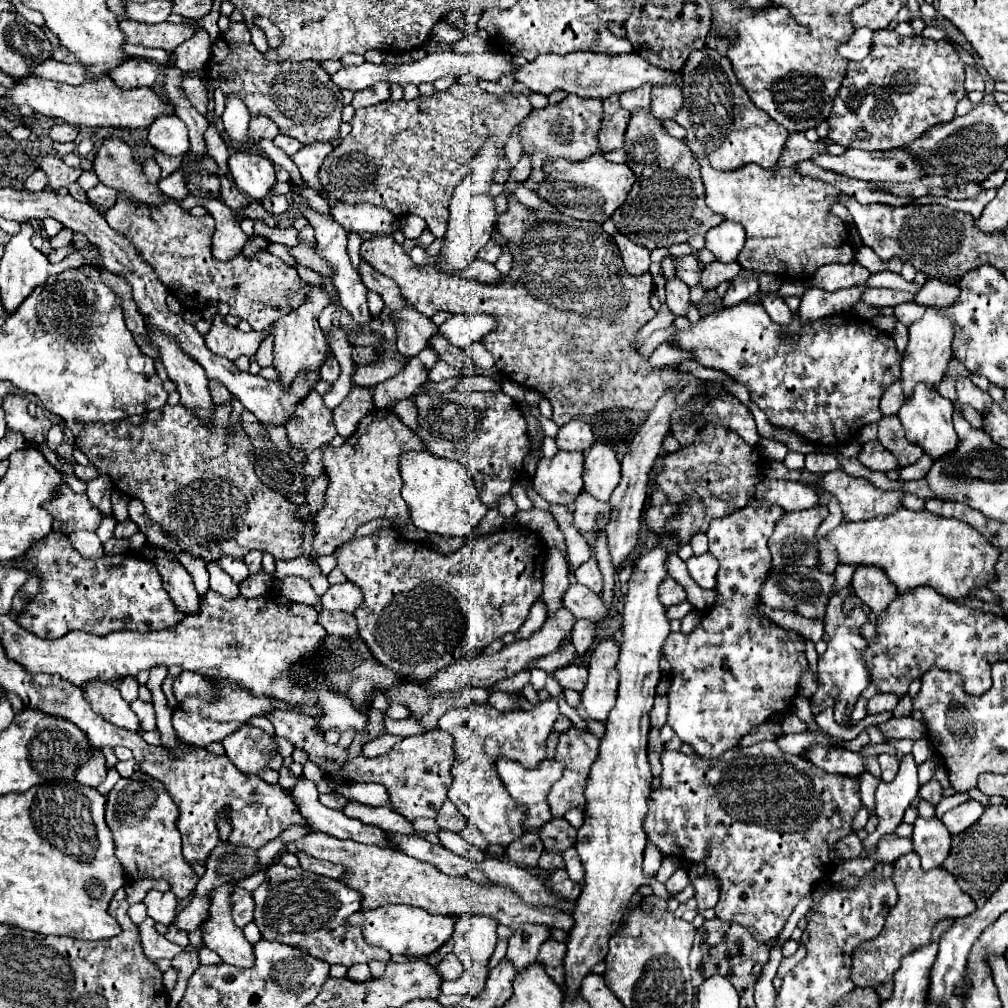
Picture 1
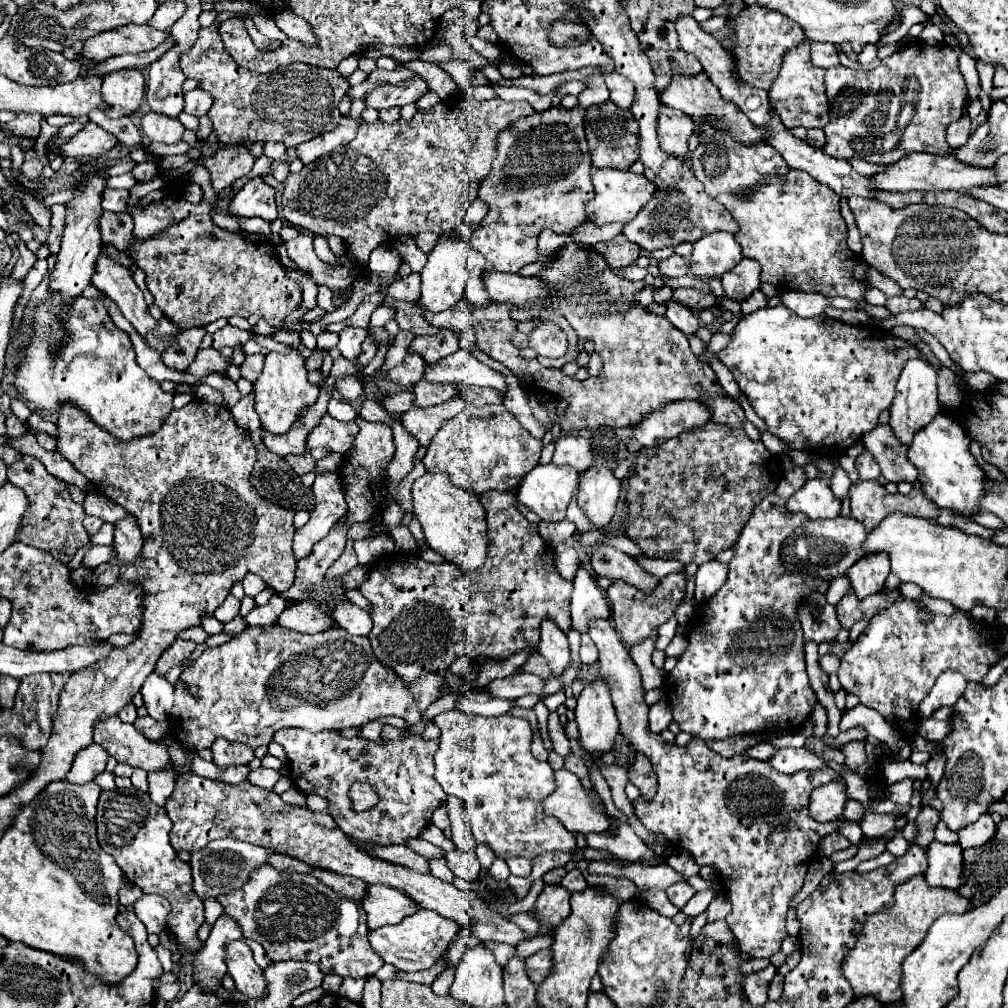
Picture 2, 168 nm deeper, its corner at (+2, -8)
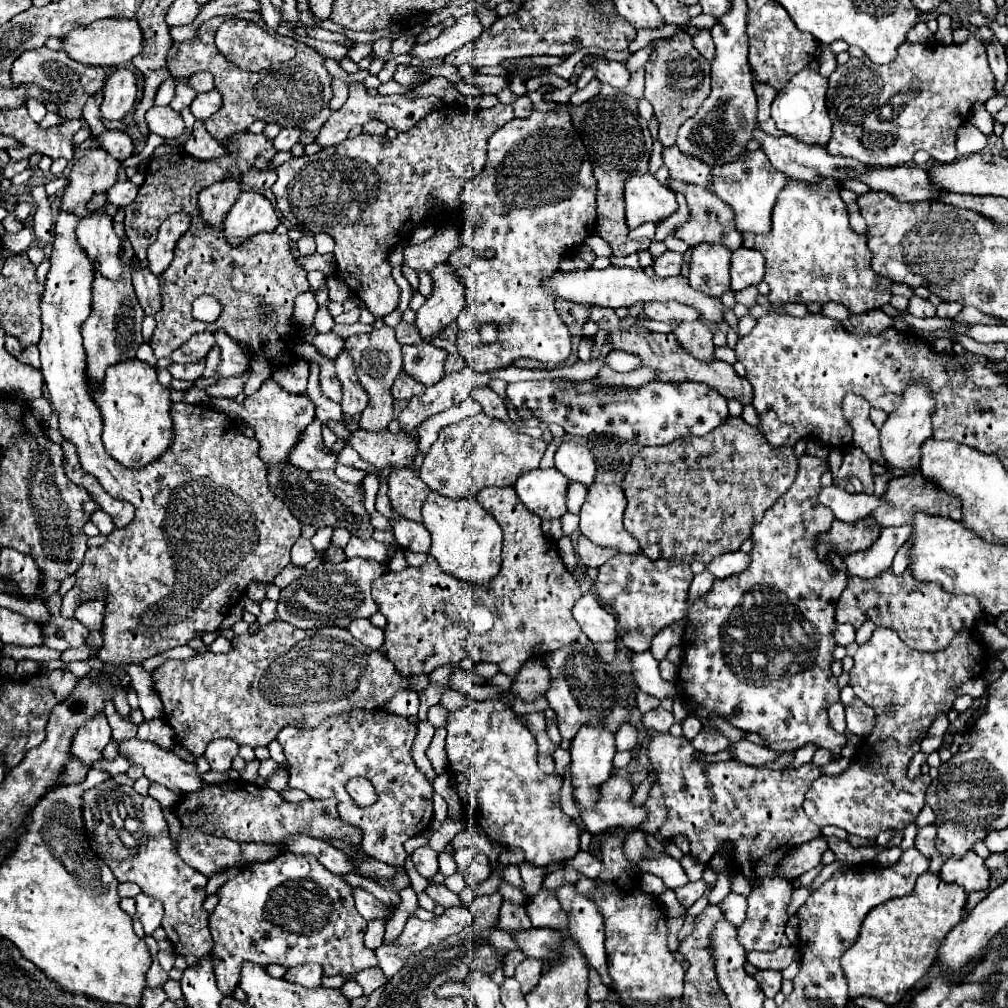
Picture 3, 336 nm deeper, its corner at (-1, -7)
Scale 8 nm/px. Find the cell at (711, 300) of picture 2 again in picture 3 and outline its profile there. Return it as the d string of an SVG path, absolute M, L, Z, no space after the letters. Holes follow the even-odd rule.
M645 303L643 305L643 313L649 319L655 321L675 321L675 323L683 323L683 321L695 321L701 318L701 315L694 307L685 307L681 303Z

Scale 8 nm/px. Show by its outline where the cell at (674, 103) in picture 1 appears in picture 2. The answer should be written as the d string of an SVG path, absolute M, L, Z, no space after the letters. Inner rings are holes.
M660 106L656 132L658 132L658 142L664 152L670 152L682 158L690 156L688 146L686 146L690 134L694 132L694 120L690 120L690 116L686 116L684 112Z

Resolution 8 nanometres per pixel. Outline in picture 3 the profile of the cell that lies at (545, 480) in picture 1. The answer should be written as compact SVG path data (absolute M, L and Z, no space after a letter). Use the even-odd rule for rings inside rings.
M555 467L533 469L513 485L519 501L537 517L561 519L567 513L567 479Z

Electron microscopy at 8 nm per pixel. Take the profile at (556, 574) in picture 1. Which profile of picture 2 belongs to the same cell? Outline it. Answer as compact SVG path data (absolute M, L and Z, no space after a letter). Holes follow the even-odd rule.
M550 618L542 620L542 624L540 624L540 644L538 644L538 650L548 660L554 676L562 674L564 668L570 664L570 650L568 650L566 634Z

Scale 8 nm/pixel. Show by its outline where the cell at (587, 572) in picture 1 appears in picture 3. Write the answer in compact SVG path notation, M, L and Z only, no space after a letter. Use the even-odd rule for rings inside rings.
M593 593L583 595L575 607L573 607L573 617L579 623L581 631L593 641L615 641L617 639L617 621L615 617L599 605L597 597Z

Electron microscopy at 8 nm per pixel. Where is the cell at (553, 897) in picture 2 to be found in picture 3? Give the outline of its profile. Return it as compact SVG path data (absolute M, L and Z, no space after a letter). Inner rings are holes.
M541 889L535 897L531 897L527 901L527 915L533 923L533 927L549 927L549 929L565 929L567 923L567 915L561 909L555 893Z

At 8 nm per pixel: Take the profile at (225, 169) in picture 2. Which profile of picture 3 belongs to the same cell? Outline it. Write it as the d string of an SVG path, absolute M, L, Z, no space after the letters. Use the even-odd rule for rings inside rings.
M227 179L223 183L215 183L213 187L207 187L199 193L199 207L201 217L207 227L223 229L223 221L233 207L235 199L241 193L241 181Z

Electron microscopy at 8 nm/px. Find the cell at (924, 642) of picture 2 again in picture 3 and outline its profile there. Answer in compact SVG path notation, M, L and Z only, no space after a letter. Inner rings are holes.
M877 627L873 637L859 645L855 657L855 665L849 671L851 679L849 685L853 687L855 695L875 711L877 723L873 731L863 739L863 749L861 749L861 759L865 759L863 767L847 767L839 775L821 775L817 781L813 781L811 789L805 795L803 809L807 817L823 827L823 825L837 825L845 829L849 835L857 837L869 837L875 839L881 831L893 829L893 831L903 831L909 823L915 821L919 815L921 807L925 805L925 791L931 783L931 777L917 777L909 779L907 777L907 767L911 757L921 749L921 741L931 727L931 723L937 719L939 713L949 713L953 709L955 701L955 687L963 685L969 679L975 679L983 673L983 667L987 663L987 649L971 631L961 631L961 635L953 637L953 643L939 653L923 653L909 649L895 631Z

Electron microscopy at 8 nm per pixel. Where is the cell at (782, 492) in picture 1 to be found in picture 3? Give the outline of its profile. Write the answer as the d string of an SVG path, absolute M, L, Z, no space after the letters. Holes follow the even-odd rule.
M823 487L819 501L829 507L835 515L835 519L839 521L859 521L865 519L867 515L871 515L877 507L885 505L883 499L875 497L875 495L867 495L867 493L857 493L851 495L841 487Z

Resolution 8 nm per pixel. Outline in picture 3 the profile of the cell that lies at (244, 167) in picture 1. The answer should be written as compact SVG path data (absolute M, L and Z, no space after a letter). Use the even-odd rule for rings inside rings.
M245 191L227 213L223 227L225 241L231 247L237 247L261 231L275 231L279 223L281 221L267 197L263 197L261 193Z

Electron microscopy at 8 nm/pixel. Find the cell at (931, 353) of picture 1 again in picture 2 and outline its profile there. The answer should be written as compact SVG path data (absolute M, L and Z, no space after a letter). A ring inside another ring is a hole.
M922 358L908 360L902 368L902 374L896 384L896 396L890 406L890 426L898 440L906 446L910 446L910 440L914 432L922 426L926 426L936 414L938 414L938 400L936 400L936 382L938 382L938 370Z

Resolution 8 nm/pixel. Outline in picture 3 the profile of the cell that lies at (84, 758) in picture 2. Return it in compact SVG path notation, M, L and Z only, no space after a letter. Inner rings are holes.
M97 713L91 721L77 727L71 743L71 751L77 759L81 759L87 767L93 765L93 761L101 759L103 747L111 741L111 727L103 713Z

